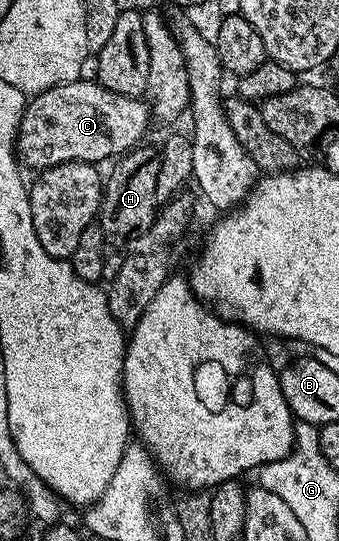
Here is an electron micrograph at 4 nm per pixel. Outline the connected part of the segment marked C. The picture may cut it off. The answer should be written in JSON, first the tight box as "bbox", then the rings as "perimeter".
{"bbox":[19,80,149,165],"perimeter":[[[84,80],[66,81],[62,85],[44,89],[41,93],[35,94],[24,108],[19,136],[21,138],[27,137],[32,150],[48,154],[49,164],[61,165],[67,161],[101,163],[100,161],[106,160],[107,157],[113,156],[112,158],[115,158],[117,155],[123,155],[128,150],[137,148],[143,142],[140,140],[143,139],[144,132],[148,129],[149,106],[147,109],[139,96],[127,97],[118,91],[101,85],[99,80]]]}

